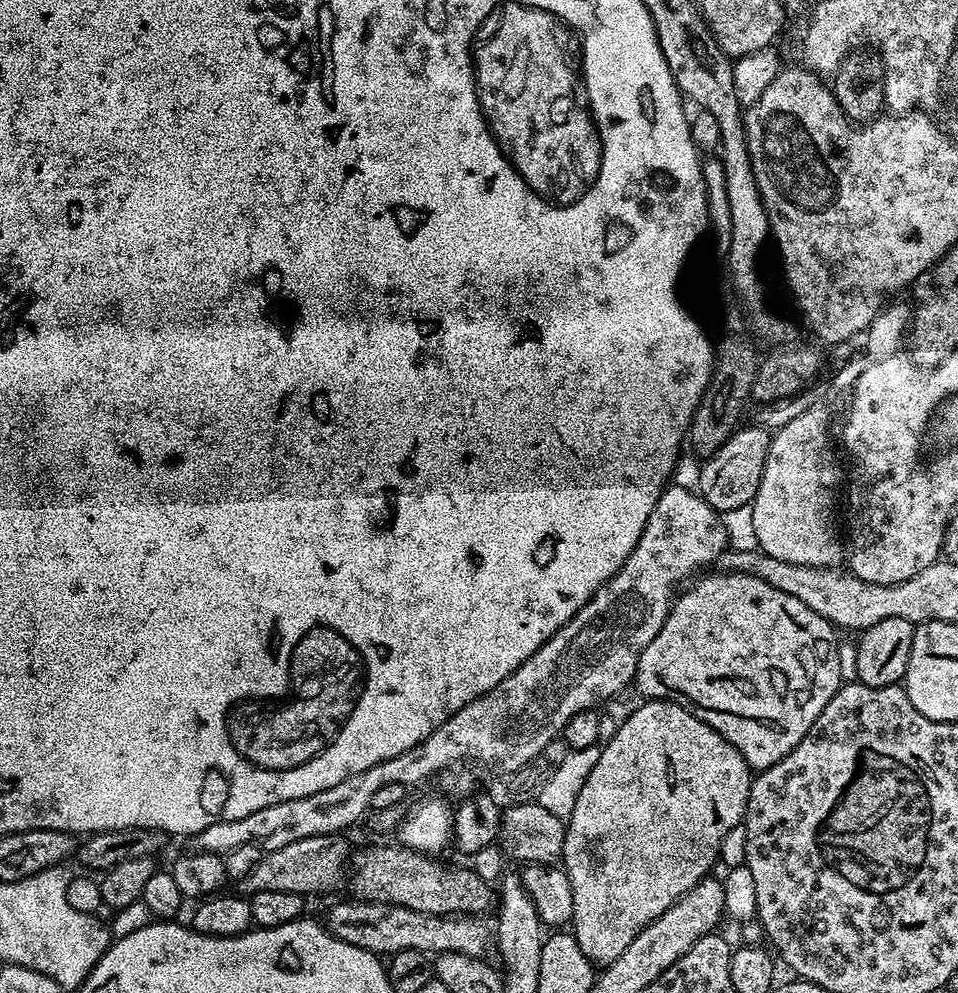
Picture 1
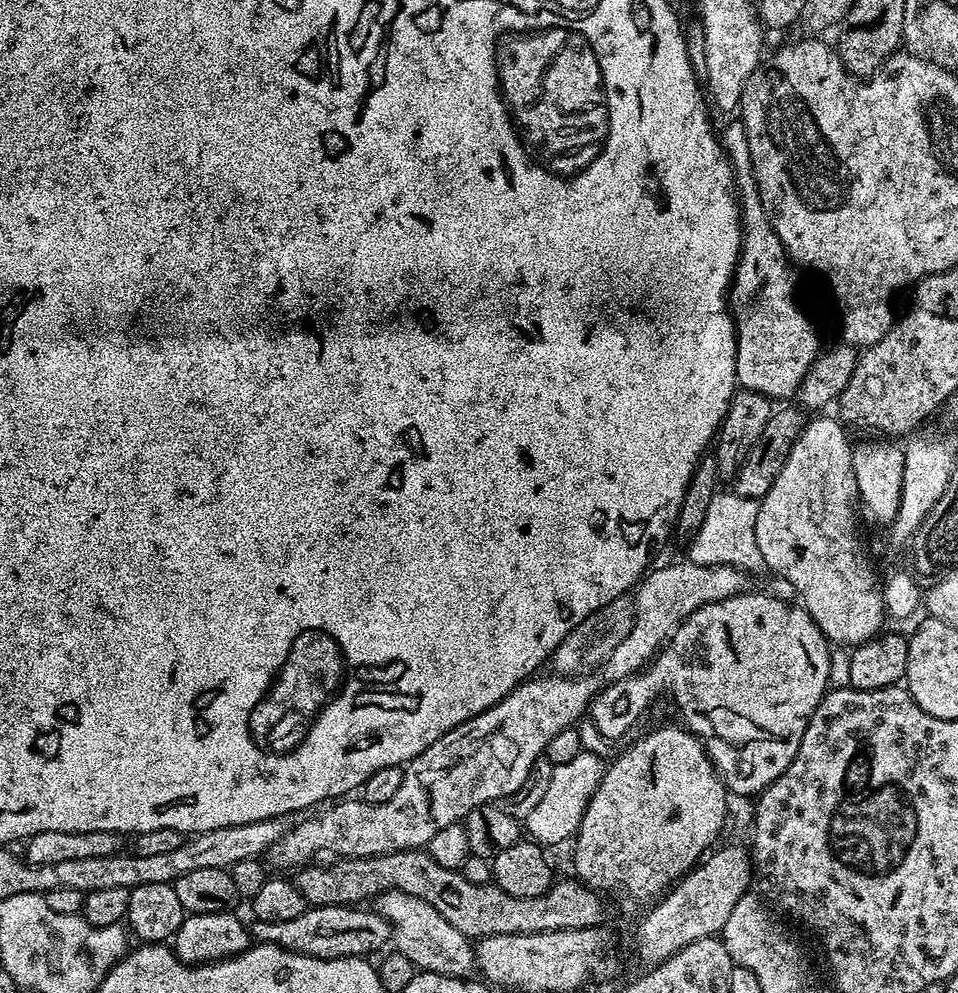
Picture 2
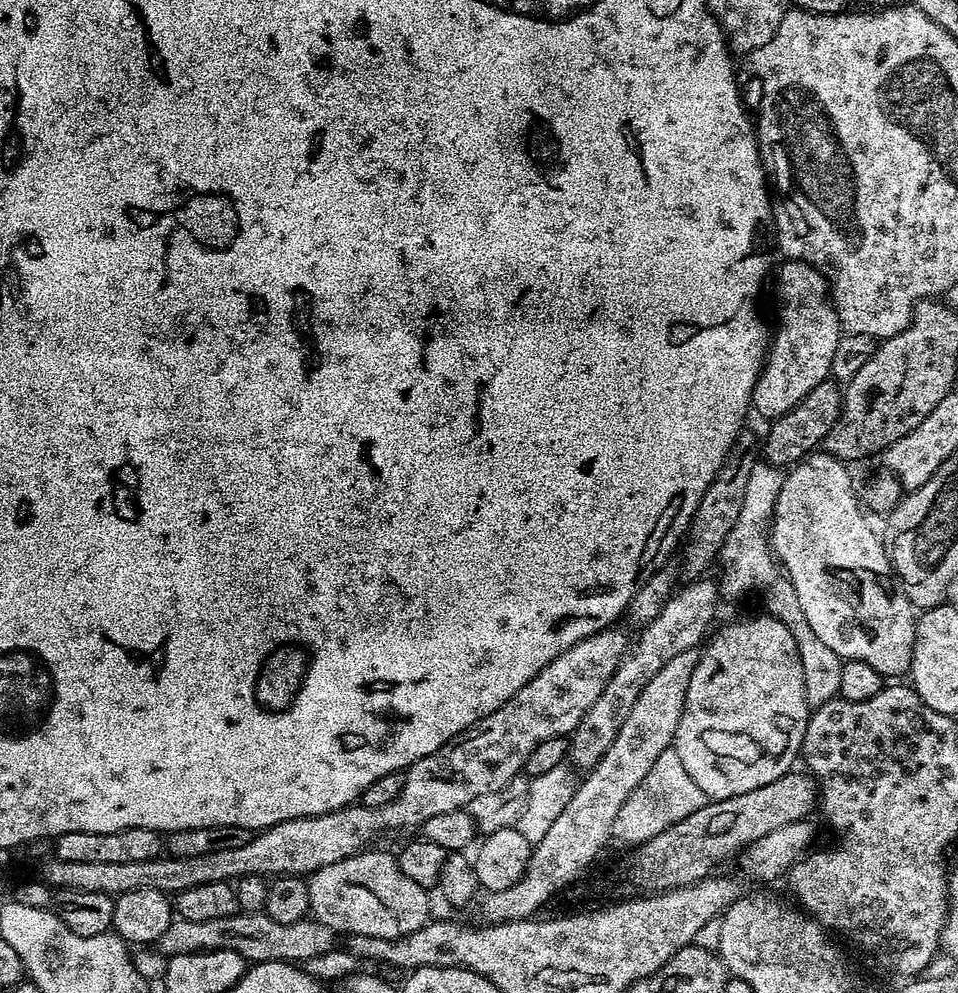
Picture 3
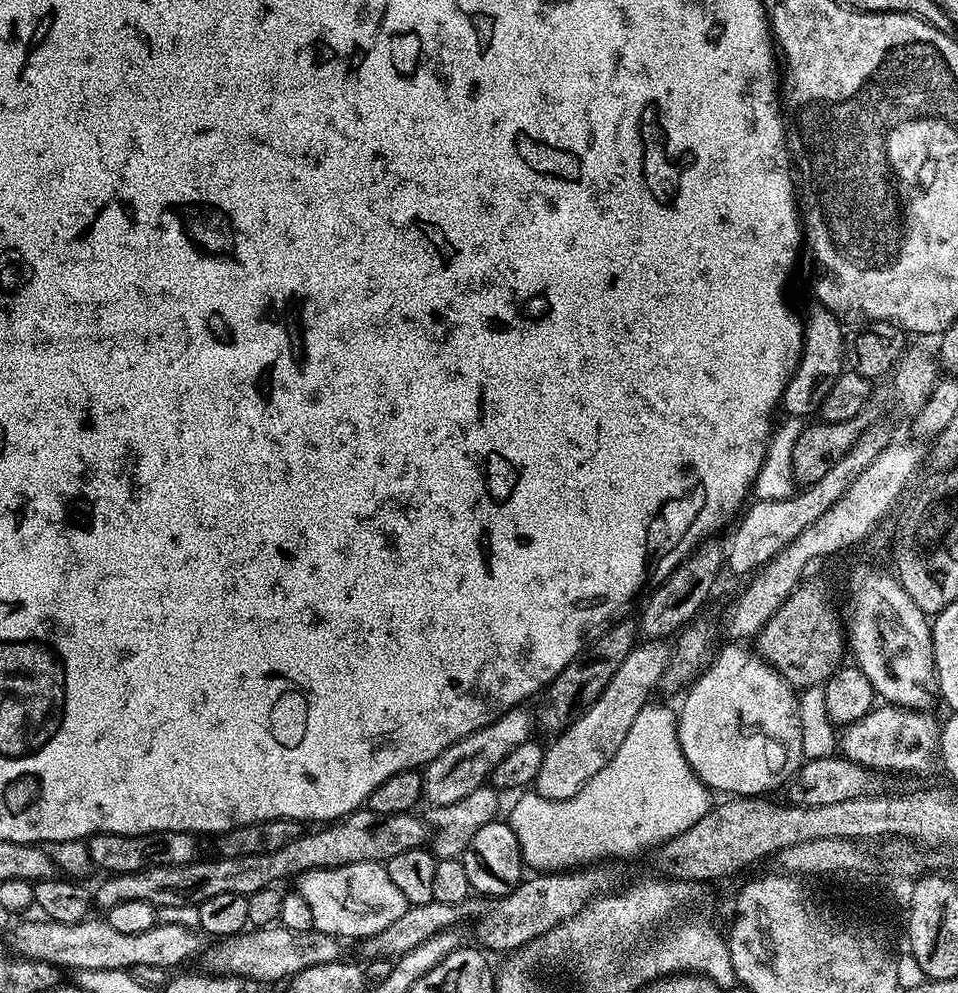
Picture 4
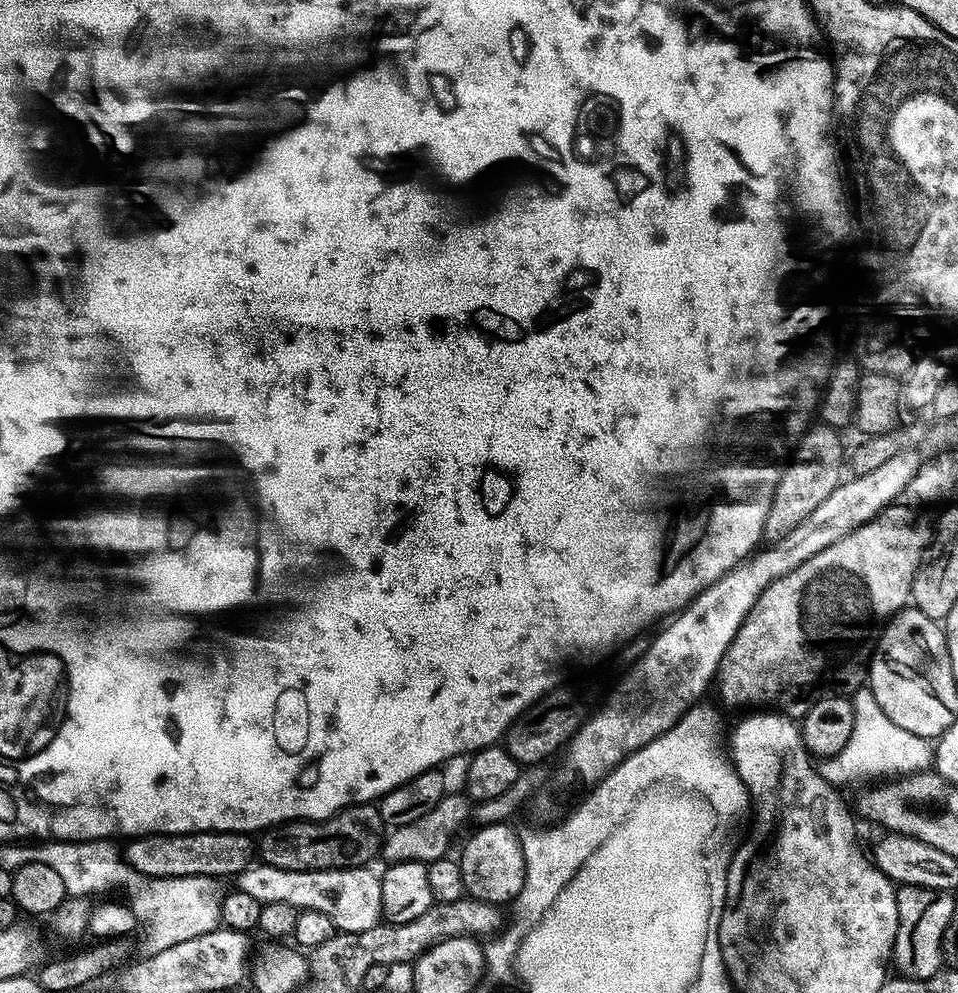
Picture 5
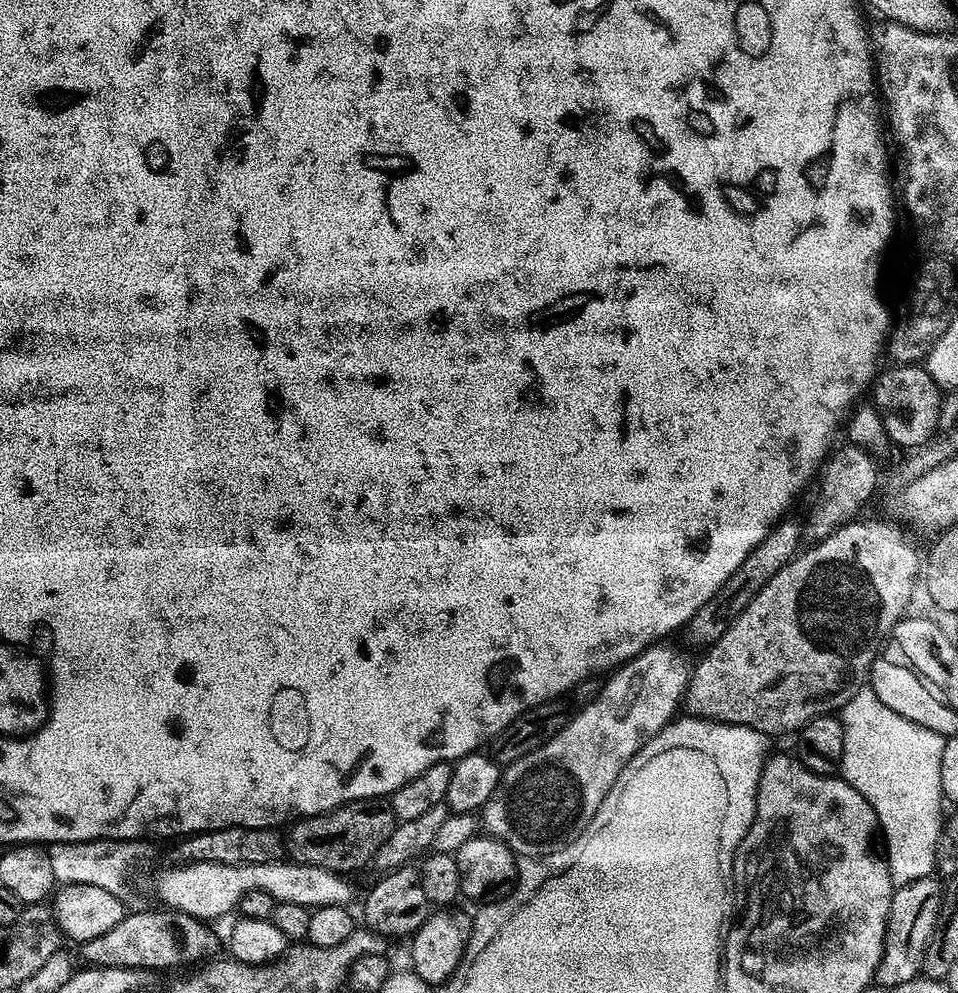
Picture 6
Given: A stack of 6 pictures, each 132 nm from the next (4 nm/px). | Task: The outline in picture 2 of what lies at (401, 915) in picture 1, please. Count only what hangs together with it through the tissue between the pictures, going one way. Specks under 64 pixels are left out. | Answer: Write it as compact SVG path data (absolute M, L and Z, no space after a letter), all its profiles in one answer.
M310 906L298 918L290 918L286 922L266 922L253 919L250 931L261 944L273 944L291 952L297 952L310 958L333 960L347 956L371 957L371 952L379 953L389 947L392 940L392 928L386 918L382 918L375 910L364 906Z

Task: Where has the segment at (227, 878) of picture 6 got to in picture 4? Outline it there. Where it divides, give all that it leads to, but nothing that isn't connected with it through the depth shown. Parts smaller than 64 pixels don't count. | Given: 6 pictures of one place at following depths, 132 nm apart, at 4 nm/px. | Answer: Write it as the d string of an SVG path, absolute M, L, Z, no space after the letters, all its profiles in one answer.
M383 863L347 864L341 868L317 868L298 877L298 891L310 905L312 927L337 938L373 936L398 922L410 906L408 899L390 882Z

